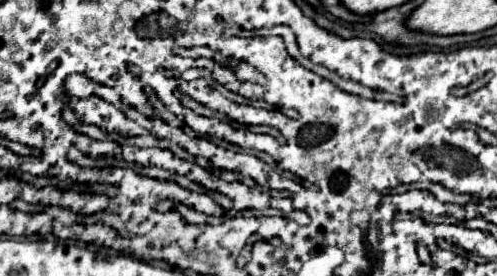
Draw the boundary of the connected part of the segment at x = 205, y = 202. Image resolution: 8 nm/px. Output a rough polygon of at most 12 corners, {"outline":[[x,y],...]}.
{"outline":[[208,194],[197,199],[195,210],[213,216],[221,216],[224,209]]}

